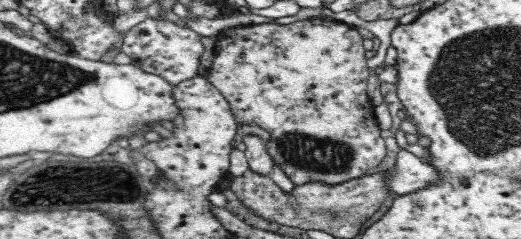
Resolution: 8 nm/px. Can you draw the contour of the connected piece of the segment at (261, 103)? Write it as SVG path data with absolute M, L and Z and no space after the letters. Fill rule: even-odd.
M323 16L295 21L290 25L262 23L228 28L218 34L217 50L206 77L223 94L241 124L255 124L269 132L270 139L266 142L267 152L294 185L322 182L327 186L335 186L335 184L343 184L347 180L365 176L367 170L375 168L387 156L385 140L381 137L379 126L375 123L374 109L376 106L370 103L367 95L367 80L369 80L371 71L367 66L363 40L361 34L353 26L329 20Z

